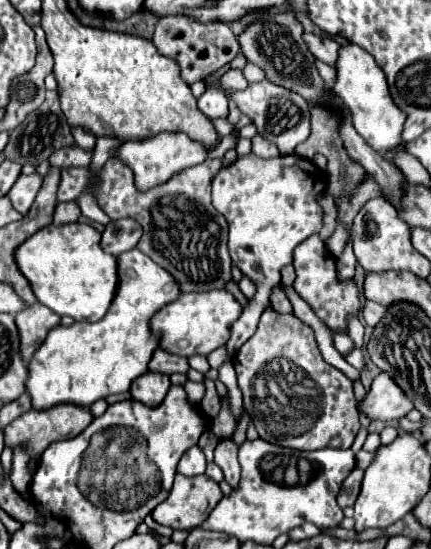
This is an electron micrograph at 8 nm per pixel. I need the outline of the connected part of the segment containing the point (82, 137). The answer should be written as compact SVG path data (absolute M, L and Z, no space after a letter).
M79 127L79 129L71 129L71 133L73 133L73 139L75 139L75 143L77 143L79 147L89 149L89 151L95 147L95 137L91 135L91 131Z

